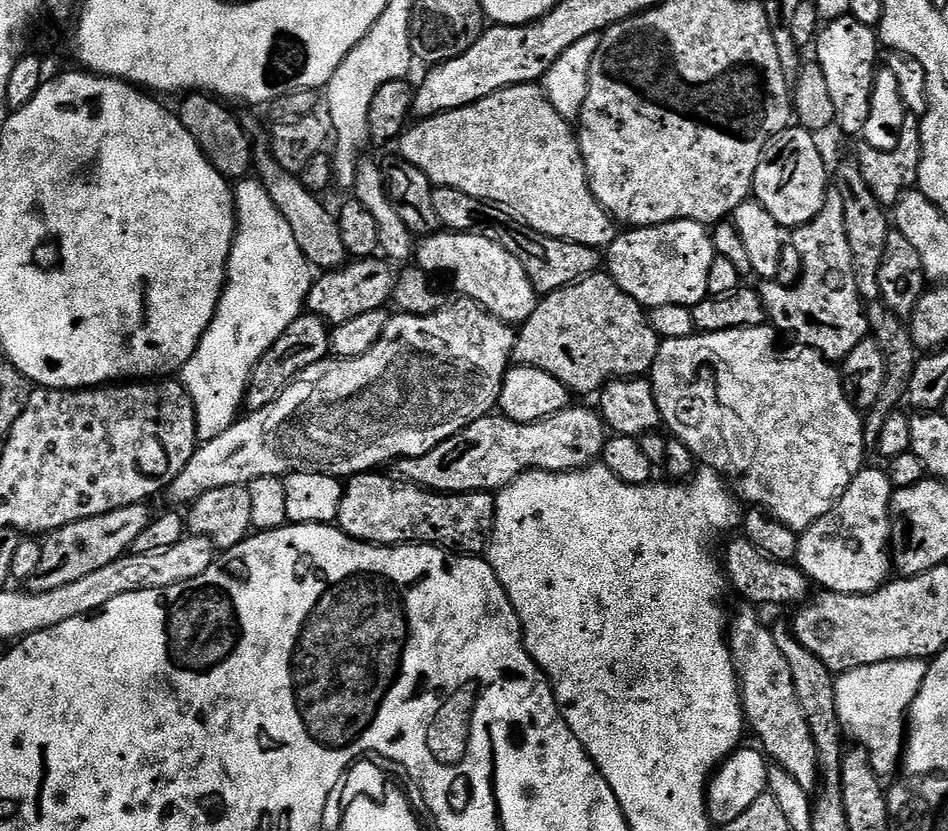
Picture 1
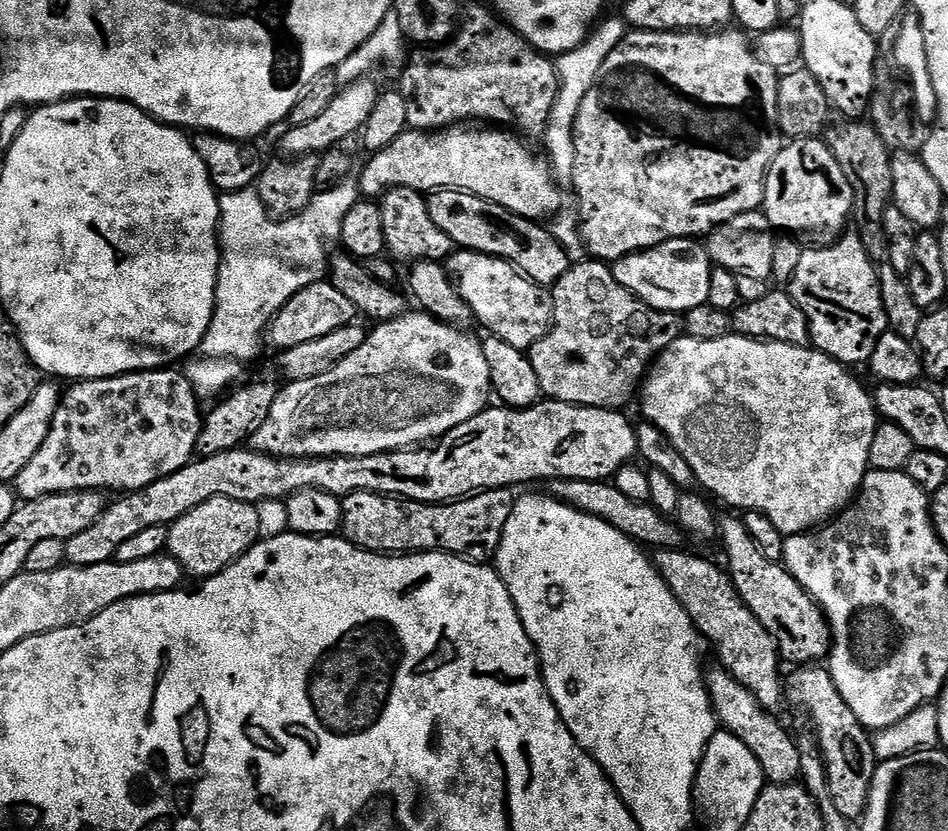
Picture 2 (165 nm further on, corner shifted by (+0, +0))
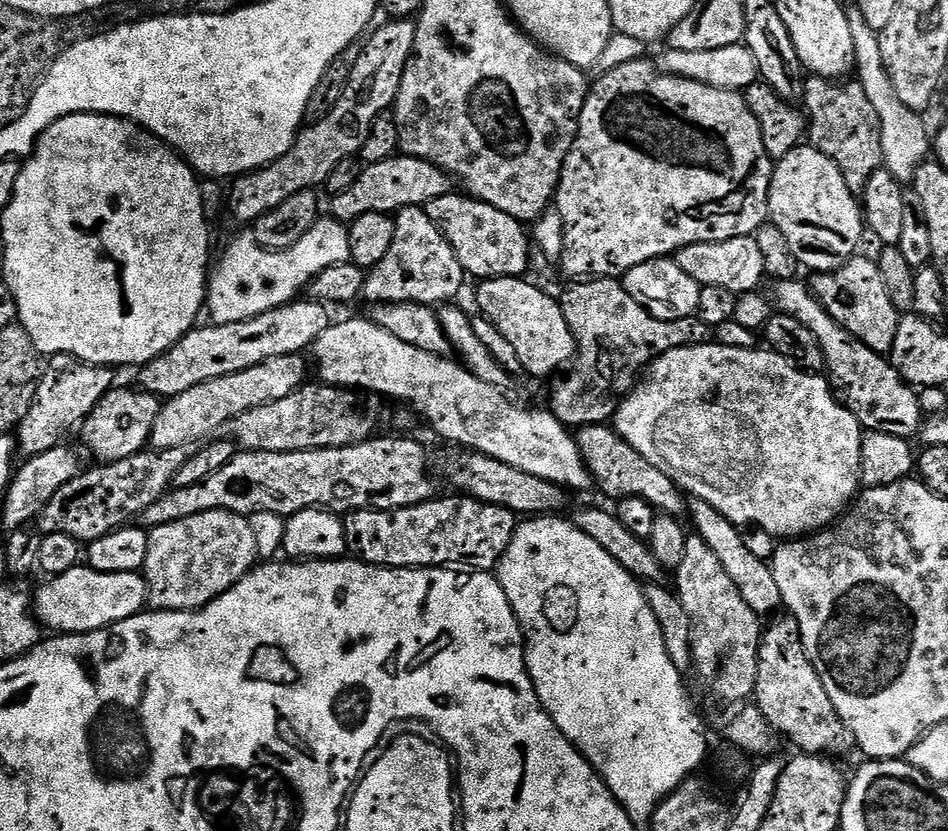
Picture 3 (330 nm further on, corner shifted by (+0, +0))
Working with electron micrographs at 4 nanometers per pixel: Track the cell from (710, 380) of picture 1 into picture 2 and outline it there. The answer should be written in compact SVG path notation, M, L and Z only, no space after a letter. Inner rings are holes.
M727 334L716 336L713 340L699 340L696 336L681 335L664 353L654 361L643 385L644 416L647 423L654 425L690 462L690 470L694 470L699 487L705 493L713 492L720 500L729 504L729 509L743 510L744 512L761 512L778 526L778 530L785 538L799 536L802 532L811 532L833 519L841 510L852 503L864 475L869 472L868 455L870 442L874 439L874 430L878 423L878 413L873 397L854 377L849 369L825 352L816 351L815 347L799 348L773 340L751 340L745 336Z

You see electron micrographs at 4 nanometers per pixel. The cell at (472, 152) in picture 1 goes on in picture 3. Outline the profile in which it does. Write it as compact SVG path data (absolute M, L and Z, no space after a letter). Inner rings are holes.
M397 154L386 162L369 164L361 171L358 182L350 190L335 193L332 199L331 215L341 222L351 222L362 214L387 212L395 214L402 208L427 206L434 198L449 195L453 191L453 181L447 172L437 164L419 160L413 156Z

